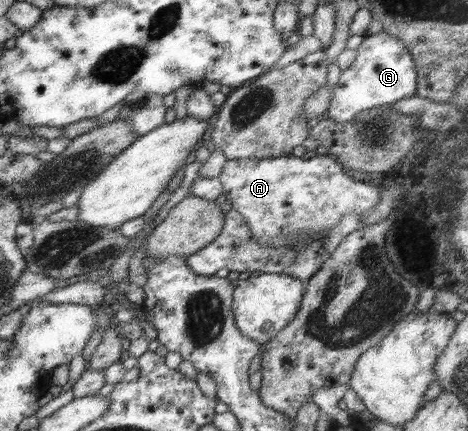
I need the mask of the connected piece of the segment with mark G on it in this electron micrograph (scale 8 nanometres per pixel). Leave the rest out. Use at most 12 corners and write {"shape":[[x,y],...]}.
{"shape":[[364,36],[332,88],[328,119],[417,95],[406,43]]}

